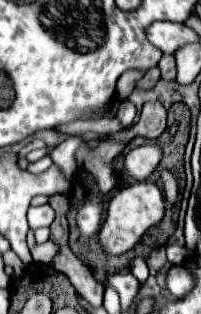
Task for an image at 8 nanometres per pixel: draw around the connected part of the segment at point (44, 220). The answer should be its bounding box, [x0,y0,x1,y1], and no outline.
[28,204,54,230]

